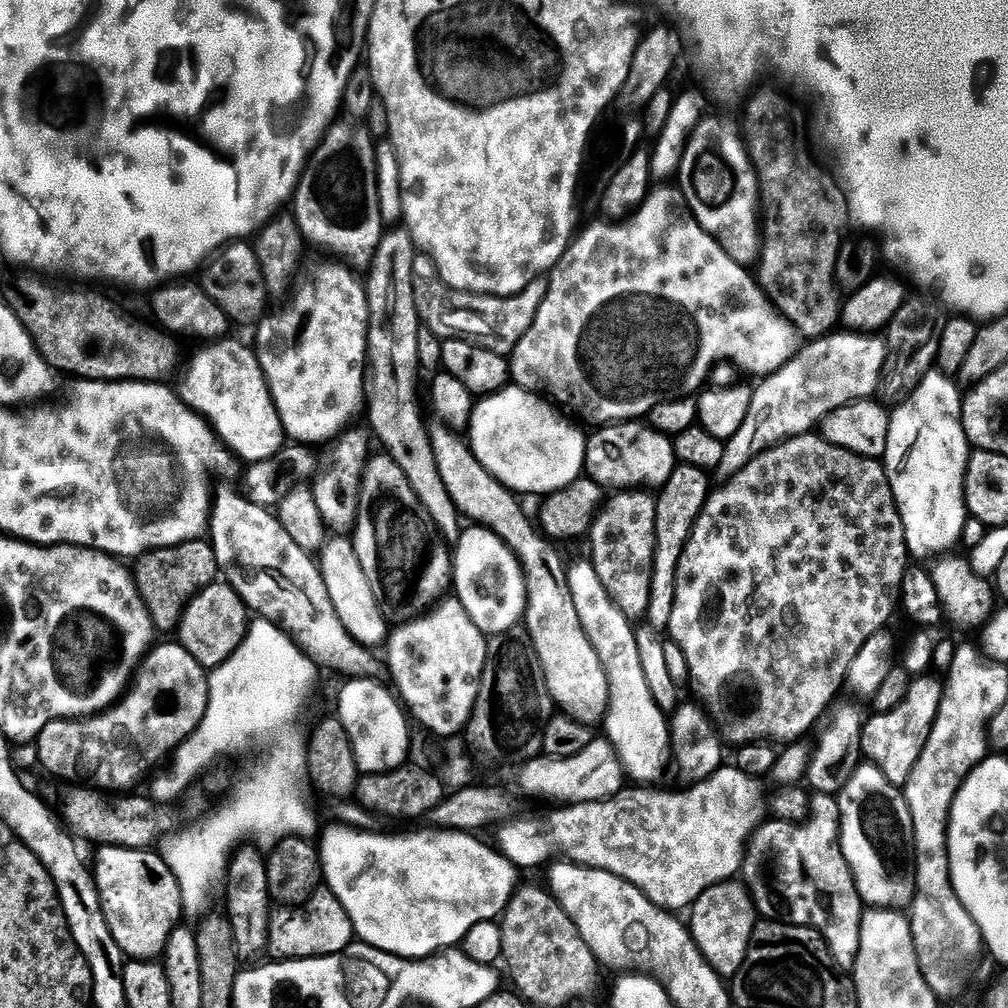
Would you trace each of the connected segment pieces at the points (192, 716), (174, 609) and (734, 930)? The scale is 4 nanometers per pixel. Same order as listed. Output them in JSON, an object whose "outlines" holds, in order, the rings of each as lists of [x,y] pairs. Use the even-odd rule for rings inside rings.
{"outlines":[[[[159,644],[144,657],[134,683],[123,696],[128,702],[134,700],[136,710],[142,710],[142,716],[148,720],[148,734],[132,740],[132,744],[140,744],[144,756],[156,756],[163,761],[167,752],[175,753],[202,722],[208,705],[210,672],[190,649],[180,644]]],[[[204,538],[181,540],[179,544],[153,548],[139,557],[140,565],[134,568],[134,574],[151,611],[153,623],[159,631],[161,628],[168,632],[175,624],[177,627],[183,621],[188,603],[217,579],[220,560],[206,541]]],[[[733,878],[710,886],[710,890],[697,898],[690,908],[690,931],[696,947],[702,953],[703,959],[709,960],[709,965],[722,970],[723,975],[728,978],[743,969],[748,959],[748,949],[754,943],[752,931],[756,928],[756,904],[752,901],[747,886],[739,884],[738,881],[739,879]]]]}

